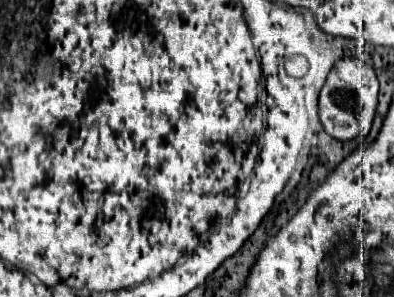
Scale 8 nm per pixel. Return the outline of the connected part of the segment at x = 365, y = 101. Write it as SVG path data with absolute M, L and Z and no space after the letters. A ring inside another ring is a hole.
M358 58L338 60L320 92L320 120L324 130L336 140L352 140L358 136L368 136L372 120L378 106L378 78L374 70L362 64Z

